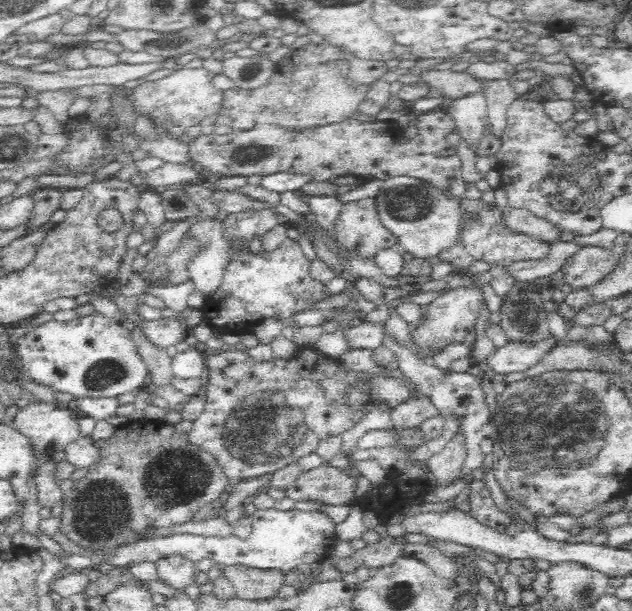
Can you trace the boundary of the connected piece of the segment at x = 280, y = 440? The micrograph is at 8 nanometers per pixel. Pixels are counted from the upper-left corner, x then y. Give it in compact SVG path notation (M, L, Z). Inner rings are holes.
M302 346L298 356L292 357L292 359L278 359L272 358L270 361L258 362L252 359L248 354L247 350L241 347L224 348L217 352L211 352L207 355L207 372L209 375L204 380L206 382L206 398L204 413L200 415L200 419L193 421L193 426L186 433L188 441L196 446L205 450L213 456L213 459L218 463L218 467L224 472L227 477L227 481L233 485L237 485L239 482L243 482L247 479L256 478L259 475L270 473L275 469L284 467L289 463L296 462L300 457L314 452L316 449L317 441L319 437L325 436L326 434L341 434L347 427L350 427L354 422L358 421L365 409L358 411L358 415L349 415L347 411L341 407L341 397L343 396L343 389L346 384L349 384L354 378L363 376L367 372L356 373L350 371L340 363L336 362L335 359L327 357L318 351L314 351L310 346Z

